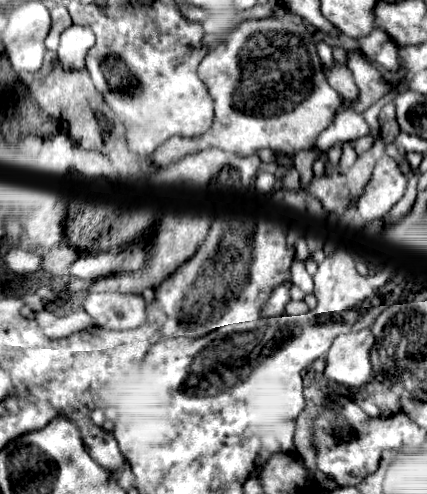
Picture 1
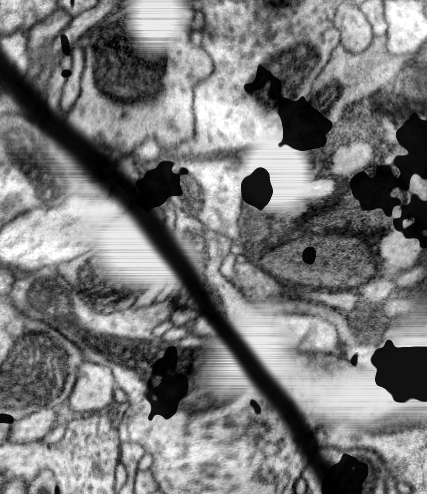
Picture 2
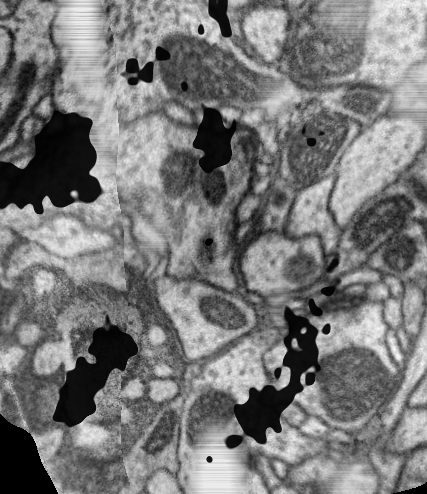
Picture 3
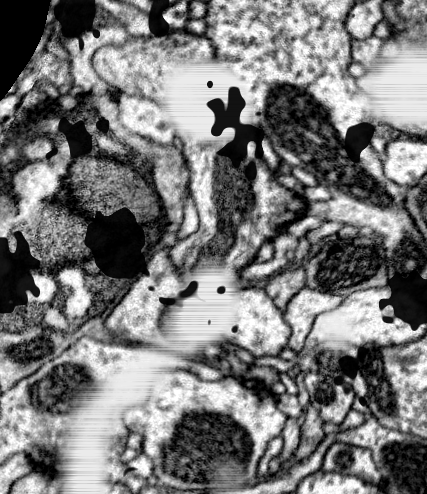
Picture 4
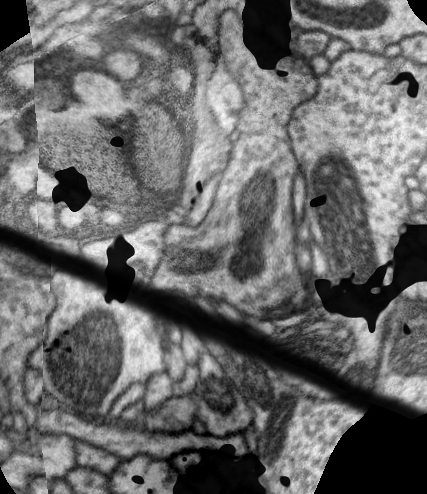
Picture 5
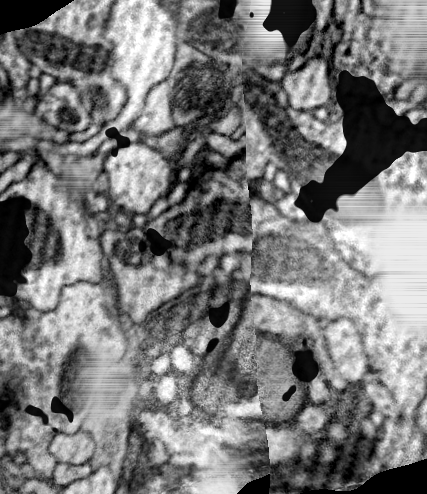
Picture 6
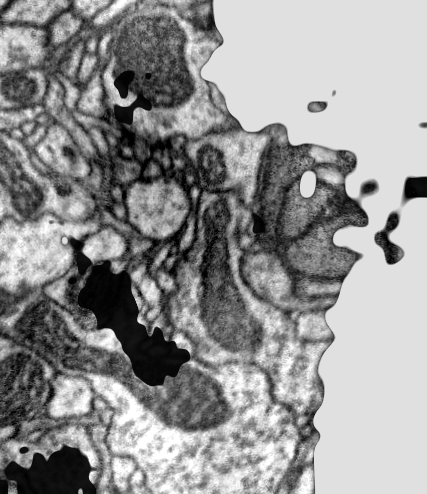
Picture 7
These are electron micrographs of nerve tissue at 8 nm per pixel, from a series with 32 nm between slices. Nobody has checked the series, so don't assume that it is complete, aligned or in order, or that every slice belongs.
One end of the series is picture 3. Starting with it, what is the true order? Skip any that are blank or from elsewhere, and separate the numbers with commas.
3, 5, 4, 2, 6, 7, 1

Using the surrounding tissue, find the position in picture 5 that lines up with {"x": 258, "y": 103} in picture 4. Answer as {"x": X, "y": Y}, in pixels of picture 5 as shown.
{"x": 314, "y": 152}

